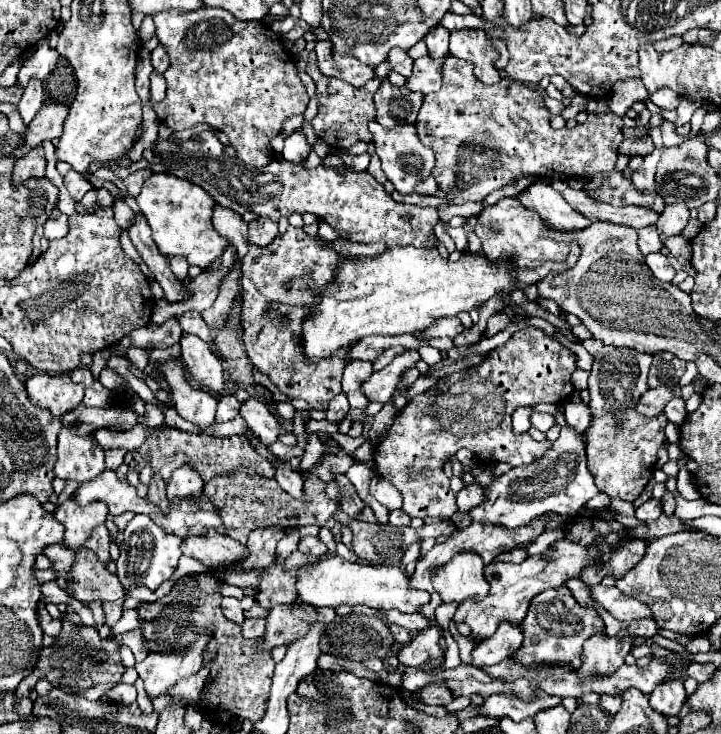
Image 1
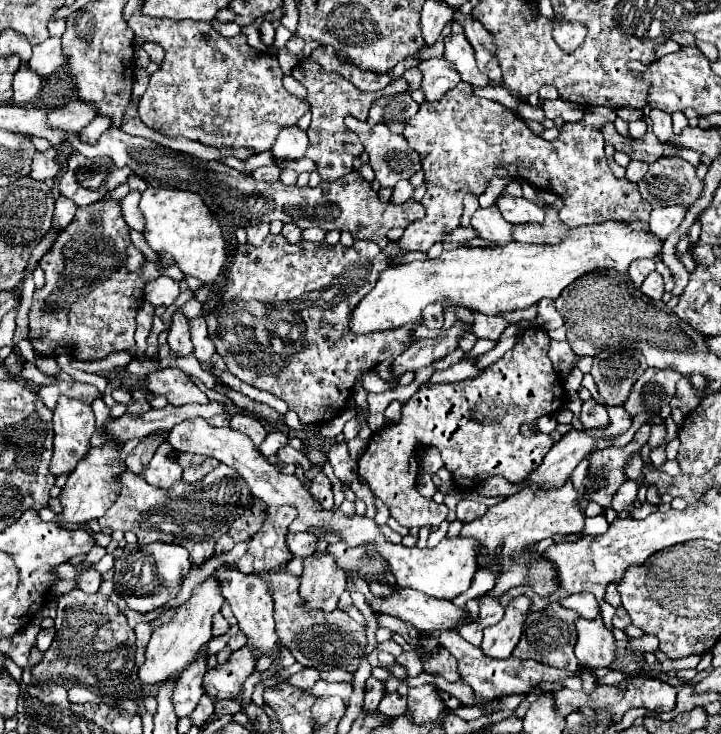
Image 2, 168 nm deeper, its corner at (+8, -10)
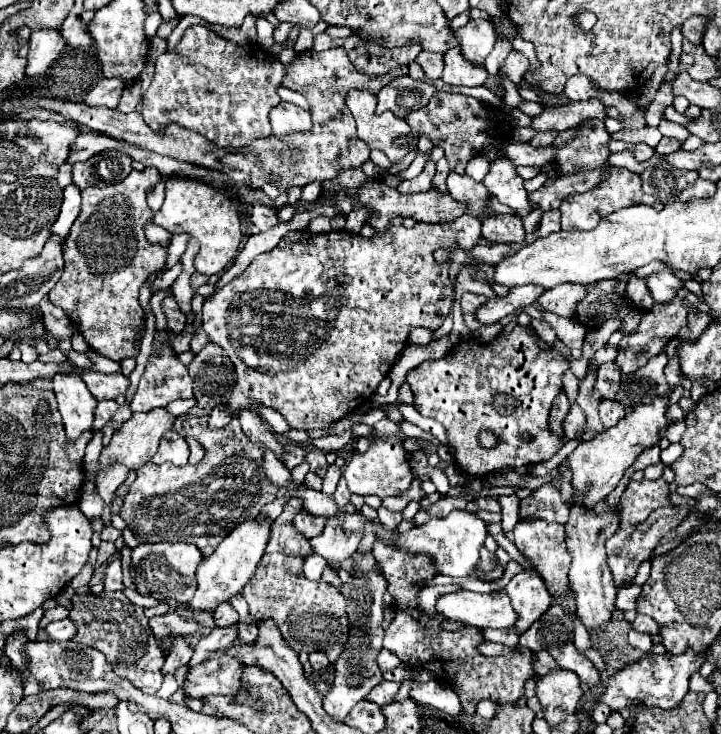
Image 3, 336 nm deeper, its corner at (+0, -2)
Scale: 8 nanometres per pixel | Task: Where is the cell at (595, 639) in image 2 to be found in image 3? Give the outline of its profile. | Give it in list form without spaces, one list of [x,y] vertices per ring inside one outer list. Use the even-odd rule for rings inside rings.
[[[573,506],[573,518],[569,518],[569,542],[567,550],[573,558],[571,570],[569,570],[569,582],[573,582],[575,590],[575,604],[577,604],[577,616],[583,622],[583,626],[593,632],[597,628],[603,628],[611,622],[611,614],[615,610],[617,600],[617,586],[613,582],[613,576],[609,574],[607,566],[607,552],[605,552],[605,540],[619,528],[619,514],[617,508],[611,508],[603,516],[595,516],[593,510],[581,510],[581,506]]]

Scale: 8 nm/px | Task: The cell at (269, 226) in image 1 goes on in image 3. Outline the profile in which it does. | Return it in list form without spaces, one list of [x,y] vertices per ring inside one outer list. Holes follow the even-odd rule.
[[[253,204],[253,214],[251,214],[251,222],[261,230],[267,232],[273,226],[277,226],[277,212],[273,208],[261,206],[261,204]]]

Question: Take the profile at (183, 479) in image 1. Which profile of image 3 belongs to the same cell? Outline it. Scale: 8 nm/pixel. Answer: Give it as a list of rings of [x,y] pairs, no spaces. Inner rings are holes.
[[[167,432],[161,438],[159,450],[153,456],[155,464],[163,464],[163,462],[171,462],[173,466],[185,466],[189,458],[189,446],[185,442],[183,436],[179,436],[177,432]]]

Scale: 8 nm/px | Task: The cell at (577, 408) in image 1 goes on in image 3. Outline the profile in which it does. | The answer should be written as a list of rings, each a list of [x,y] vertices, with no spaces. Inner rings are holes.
[[[601,400],[599,402],[599,416],[605,428],[615,426],[621,418],[625,418],[625,408],[621,402],[613,402],[613,400]]]

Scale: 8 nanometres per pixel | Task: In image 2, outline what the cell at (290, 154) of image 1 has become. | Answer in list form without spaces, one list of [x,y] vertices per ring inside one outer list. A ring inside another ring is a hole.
[[[287,126],[285,130],[279,132],[275,144],[273,144],[273,156],[277,160],[297,160],[301,156],[305,156],[307,152],[307,134],[305,130],[301,130],[299,126]]]

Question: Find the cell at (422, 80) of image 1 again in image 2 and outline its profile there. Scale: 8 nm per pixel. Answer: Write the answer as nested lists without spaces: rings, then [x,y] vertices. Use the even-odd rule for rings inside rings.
[[[429,58],[419,64],[419,70],[423,74],[421,90],[425,92],[427,102],[441,100],[447,90],[461,82],[459,74],[453,70],[453,66],[449,66],[449,60],[445,58]]]

